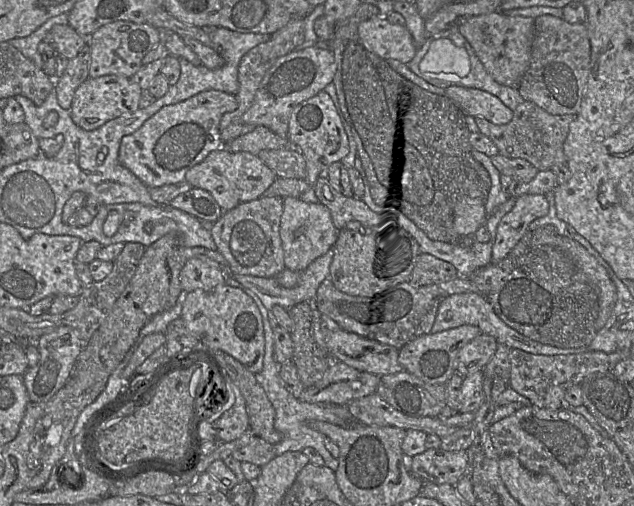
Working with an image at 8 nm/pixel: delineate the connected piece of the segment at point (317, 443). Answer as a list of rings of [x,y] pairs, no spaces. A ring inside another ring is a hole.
[[[243,287],[244,292],[249,295],[258,307],[263,323],[264,334],[264,355],[263,367],[260,372],[255,374],[256,381],[264,390],[269,402],[275,410],[275,429],[282,434],[282,439],[274,445],[275,455],[281,455],[287,451],[302,451],[306,447],[311,447],[323,458],[325,466],[334,472],[338,468],[338,458],[333,457],[324,446],[324,435],[309,427],[309,422],[324,421],[341,427],[347,427],[358,423],[353,420],[346,406],[320,407],[317,404],[310,404],[293,397],[283,386],[279,377],[279,365],[273,352],[273,330],[269,323],[269,311],[262,304],[260,299],[249,289]]]

